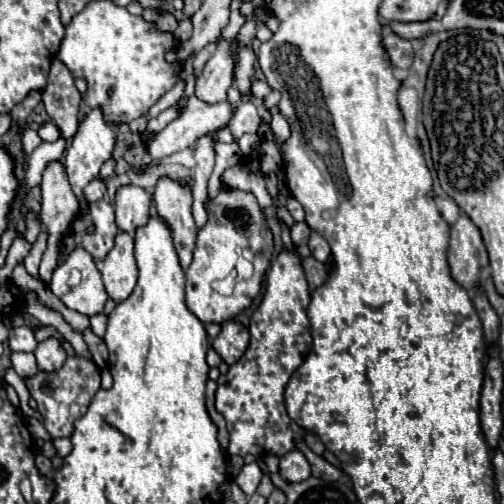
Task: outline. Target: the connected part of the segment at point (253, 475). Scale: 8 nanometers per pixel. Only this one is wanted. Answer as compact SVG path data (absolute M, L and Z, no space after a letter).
M249 463L249 465L243 465L243 469L241 469L241 473L237 475L235 483L241 487L241 491L243 491L247 497L251 497L251 495L255 493L255 489L257 489L259 481L261 481L261 475L263 475L261 467L259 467L257 463Z

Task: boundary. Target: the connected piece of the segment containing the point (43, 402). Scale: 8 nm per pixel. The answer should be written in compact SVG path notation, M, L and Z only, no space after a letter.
M73 355L73 357L67 357L65 365L59 371L53 371L53 373L39 371L35 377L25 379L25 385L31 393L31 397L39 405L37 409L43 417L45 429L55 439L55 437L69 437L73 433L73 421L79 419L87 411L91 397L101 387L101 375L99 375L97 365L91 359L85 359L81 355Z

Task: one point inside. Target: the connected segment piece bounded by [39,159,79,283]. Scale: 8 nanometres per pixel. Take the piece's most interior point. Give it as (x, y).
(59, 206)

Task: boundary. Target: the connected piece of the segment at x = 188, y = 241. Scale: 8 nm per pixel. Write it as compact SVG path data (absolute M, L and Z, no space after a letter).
M159 179L155 187L155 211L169 227L179 263L183 271L187 271L197 237L197 227L191 215L191 191L181 187L177 181Z

